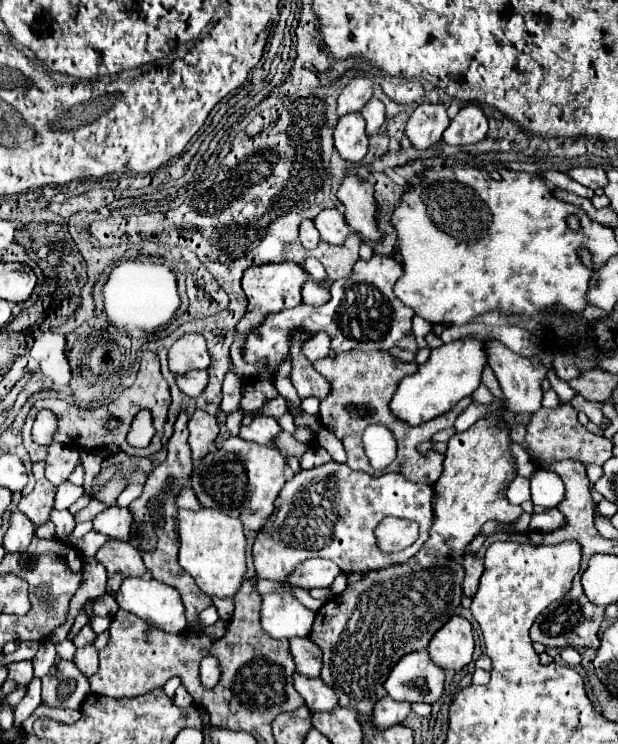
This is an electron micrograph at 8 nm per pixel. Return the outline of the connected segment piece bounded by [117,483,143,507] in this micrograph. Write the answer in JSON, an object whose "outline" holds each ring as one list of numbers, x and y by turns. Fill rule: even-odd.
{"outline":[[131,483,121,495,119,495,119,499,117,499,117,503,123,507,127,507,135,497,139,497,143,493,143,483]]}

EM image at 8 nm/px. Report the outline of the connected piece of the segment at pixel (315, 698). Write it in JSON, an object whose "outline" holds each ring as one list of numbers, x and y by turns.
{"outline":[[293,673,293,685,305,699,305,705,311,711,333,711,337,707,337,695,331,687,327,687,319,677,309,679,301,673]]}

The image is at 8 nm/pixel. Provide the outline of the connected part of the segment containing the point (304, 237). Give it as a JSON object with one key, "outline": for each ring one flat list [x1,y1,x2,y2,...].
{"outline":[[305,219,301,225,299,225,299,241,305,249,311,249,319,243,319,231,313,229,315,225,311,223,311,219]]}

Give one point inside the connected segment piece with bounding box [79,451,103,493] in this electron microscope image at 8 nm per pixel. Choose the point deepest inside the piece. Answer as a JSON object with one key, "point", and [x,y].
{"point":[91,463]}

